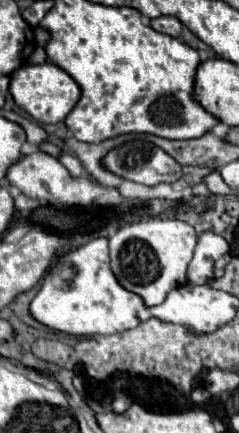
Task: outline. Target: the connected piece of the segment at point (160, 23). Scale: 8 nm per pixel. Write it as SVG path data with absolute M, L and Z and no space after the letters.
M159 16L151 20L151 28L161 32L161 34L169 34L169 36L179 36L181 34L181 22L173 16Z

